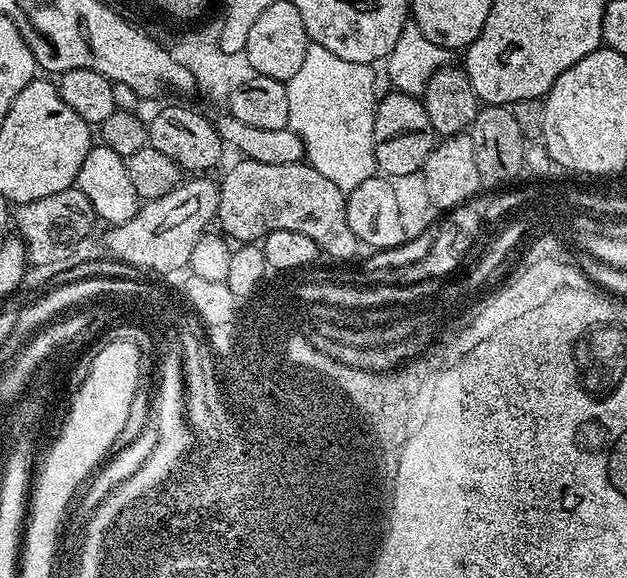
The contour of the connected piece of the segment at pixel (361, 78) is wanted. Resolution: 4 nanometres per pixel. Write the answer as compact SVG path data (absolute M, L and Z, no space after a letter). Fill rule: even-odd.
M309 43L306 59L294 78L286 81L290 98L290 118L288 127L297 132L304 143L304 155L318 174L330 178L334 186L338 186L347 194L353 192L366 178L377 175L376 143L374 142L374 114L376 113L376 71L370 64L362 62L346 62L346 58L338 58L326 46Z

